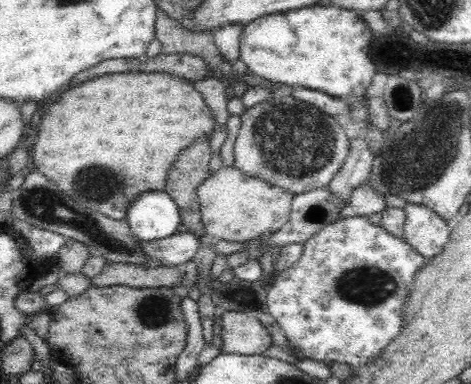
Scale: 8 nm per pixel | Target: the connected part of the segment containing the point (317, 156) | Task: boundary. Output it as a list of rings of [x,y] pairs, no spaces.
[[[273,97],[246,109],[241,117],[242,123],[234,146],[233,166],[241,173],[262,179],[289,193],[293,192],[294,196],[304,191],[327,188],[347,160],[350,139],[344,127],[341,127],[335,118],[308,102],[292,97],[285,98],[283,104],[279,98]]]

